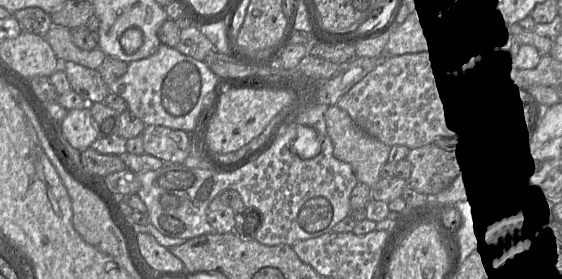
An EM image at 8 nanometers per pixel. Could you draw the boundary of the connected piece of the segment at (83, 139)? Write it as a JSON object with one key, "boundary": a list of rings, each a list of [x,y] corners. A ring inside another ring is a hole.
{"boundary":[[[89,108],[68,111],[59,125],[71,146],[80,151],[90,148],[91,144],[99,138]]]}

